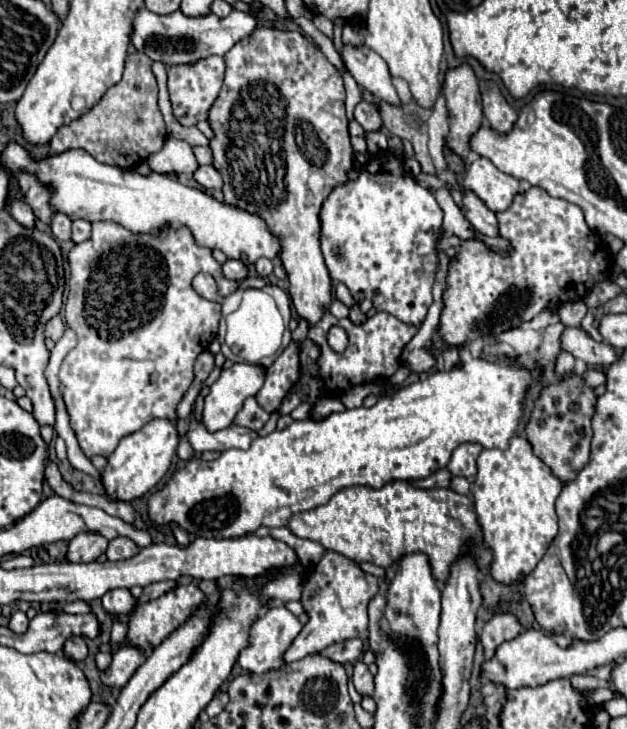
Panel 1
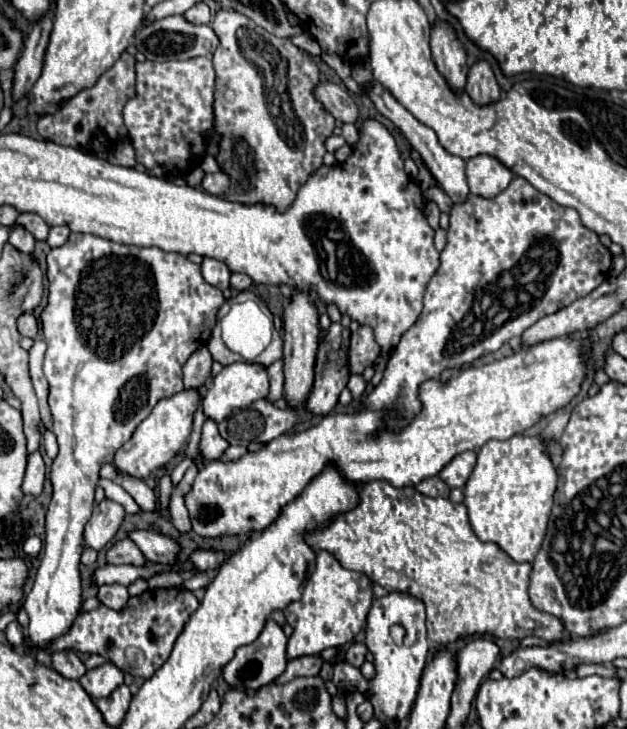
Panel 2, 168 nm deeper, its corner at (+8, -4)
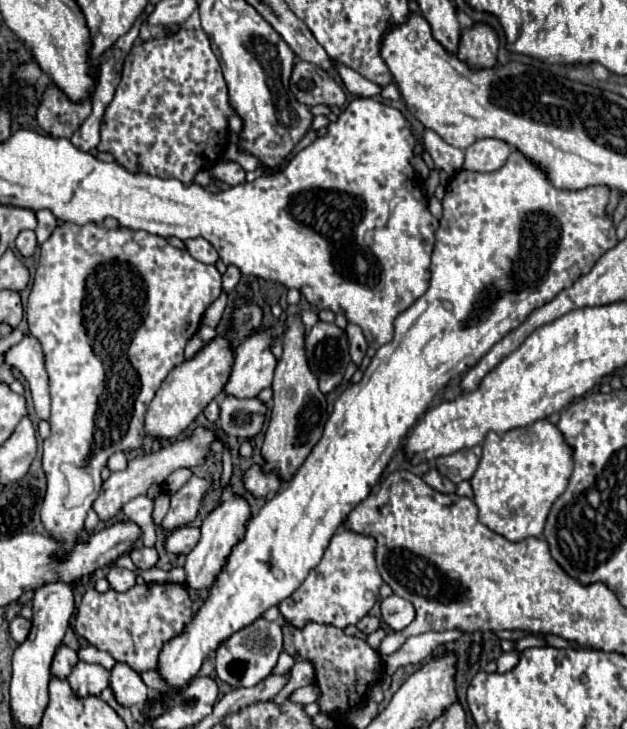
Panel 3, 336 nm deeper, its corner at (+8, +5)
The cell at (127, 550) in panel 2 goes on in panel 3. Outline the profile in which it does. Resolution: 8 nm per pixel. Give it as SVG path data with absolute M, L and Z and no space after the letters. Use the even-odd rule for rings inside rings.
M139 548L139 550L133 550L129 556L131 556L135 568L139 568L139 570L149 570L149 568L153 568L153 566L157 564L157 560L159 560L155 548Z

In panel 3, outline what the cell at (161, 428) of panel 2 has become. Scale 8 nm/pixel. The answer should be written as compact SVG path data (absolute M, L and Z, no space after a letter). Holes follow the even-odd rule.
M217 334L211 342L207 342L197 356L183 360L169 376L163 380L161 388L157 390L149 412L145 416L145 430L151 438L177 438L195 418L203 412L203 408L221 394L225 380L229 380L229 372L233 368L233 346L229 338Z

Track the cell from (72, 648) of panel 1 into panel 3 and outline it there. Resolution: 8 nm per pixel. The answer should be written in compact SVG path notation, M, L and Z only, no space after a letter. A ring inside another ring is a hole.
M59 646L55 652L55 658L53 658L53 664L51 664L51 676L61 678L61 680L67 678L77 662L79 662L79 658L77 658L75 650L71 650L67 646Z

